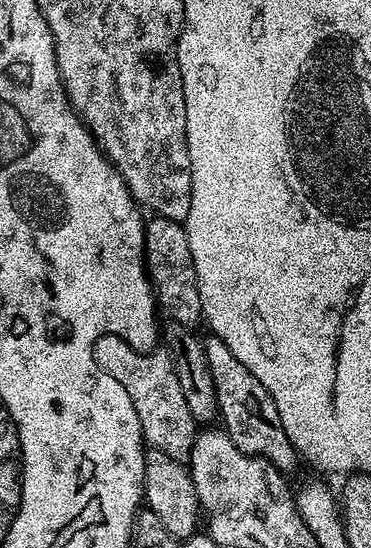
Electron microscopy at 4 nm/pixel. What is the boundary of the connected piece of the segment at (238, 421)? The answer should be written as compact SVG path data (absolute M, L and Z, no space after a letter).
M209 336L204 339L204 344L207 364L211 368L211 380L215 380L219 422L235 448L239 448L239 452L267 460L282 472L295 469L299 463L297 449L291 444L287 432L283 432L279 422L279 408L275 408L275 400L271 400L267 388L263 388L263 384L259 384L259 380L247 372L247 367L231 353L227 344L223 344L223 340Z

